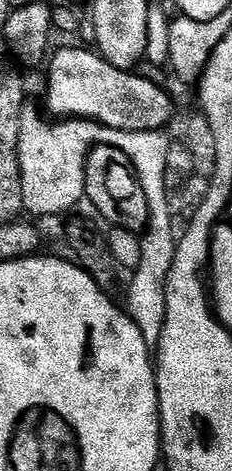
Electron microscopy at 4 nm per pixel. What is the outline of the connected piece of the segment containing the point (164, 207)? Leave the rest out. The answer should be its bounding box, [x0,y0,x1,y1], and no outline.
[19,107,177,347]

